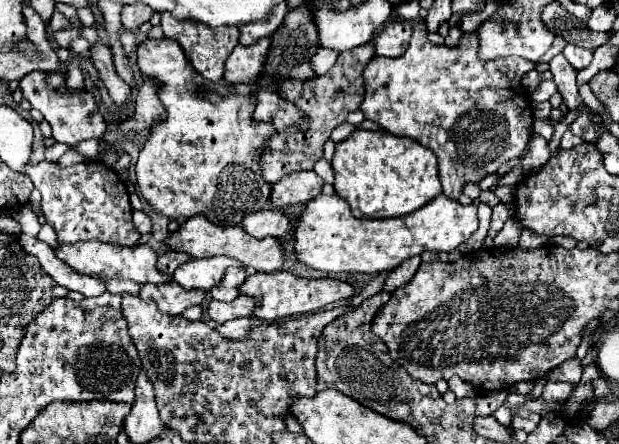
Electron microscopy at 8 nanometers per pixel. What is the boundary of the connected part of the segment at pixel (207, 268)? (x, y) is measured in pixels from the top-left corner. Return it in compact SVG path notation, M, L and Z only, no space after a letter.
M205 257L205 259L189 259L187 263L183 263L175 273L173 279L183 287L183 289L203 289L203 291L211 291L211 287L215 287L223 273L225 267L229 265L237 265L241 267L237 261L229 259L229 257Z

